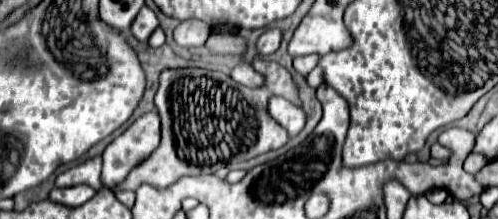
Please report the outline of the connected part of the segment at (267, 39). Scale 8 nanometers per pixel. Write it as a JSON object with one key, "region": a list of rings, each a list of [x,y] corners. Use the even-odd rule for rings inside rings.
{"region":[[[278,27],[266,29],[258,39],[258,53],[272,55],[280,47],[280,41],[282,41],[282,31]]]}

